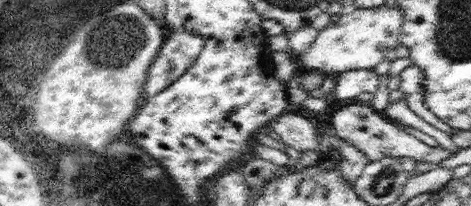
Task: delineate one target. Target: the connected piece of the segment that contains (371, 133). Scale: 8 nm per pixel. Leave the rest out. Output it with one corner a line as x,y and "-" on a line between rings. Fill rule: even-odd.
353,102
353,104
341,106
335,114
331,114
331,124
333,124
333,130
339,138
347,140
351,146
365,152
365,156
369,160
381,160
385,156
395,156
397,160
399,158
413,158
415,162
439,166
449,156
449,152
445,152
441,146
437,146
437,148
427,146
423,140
405,132
405,128
401,128
399,122
389,118
385,112
375,112
369,102
365,102
365,104

